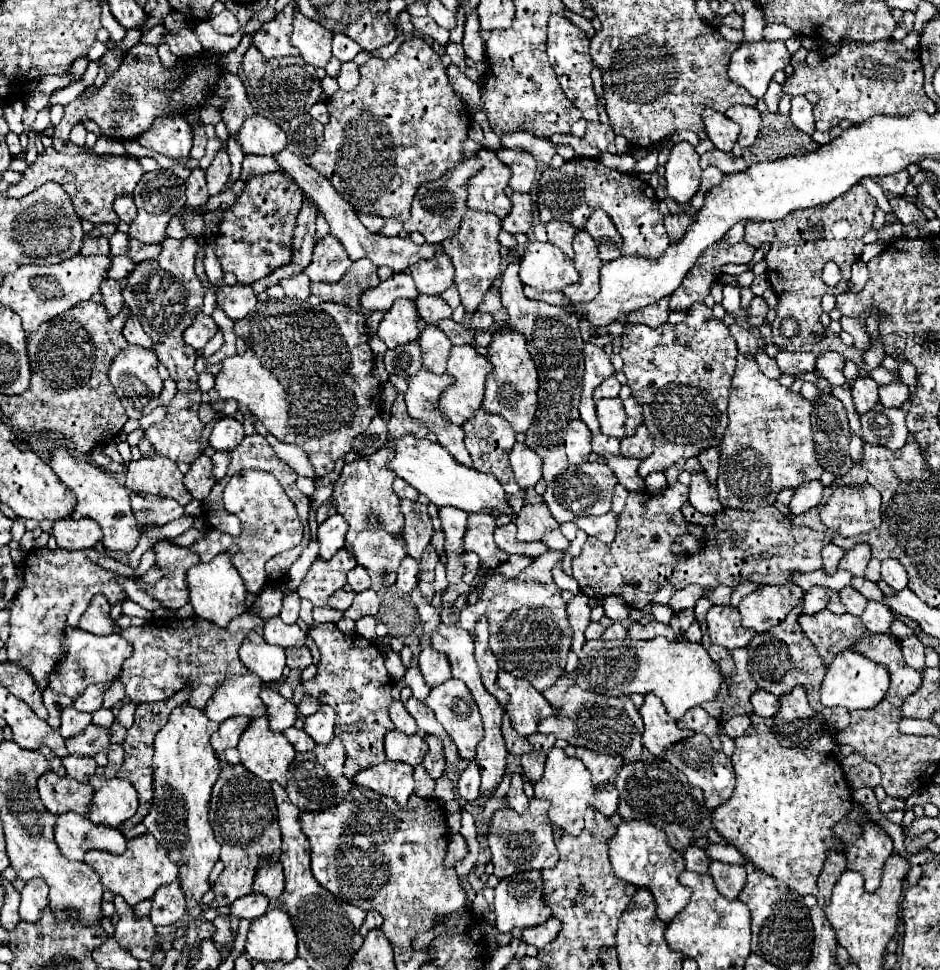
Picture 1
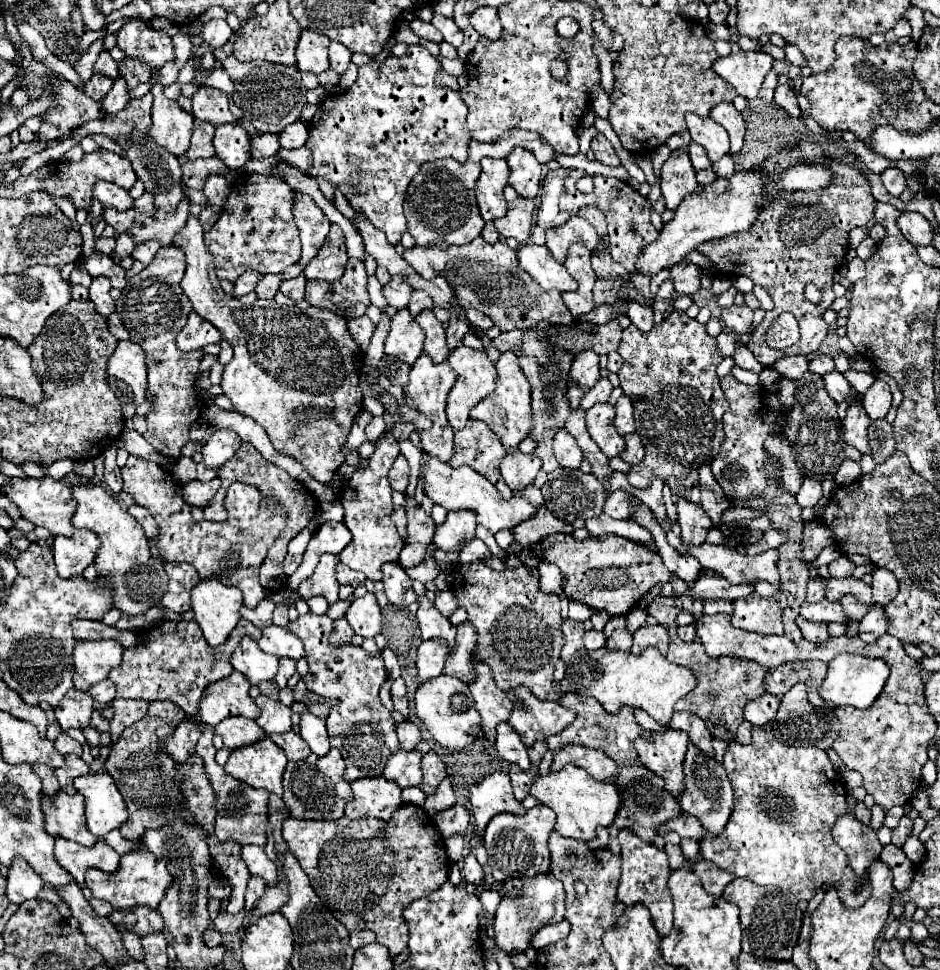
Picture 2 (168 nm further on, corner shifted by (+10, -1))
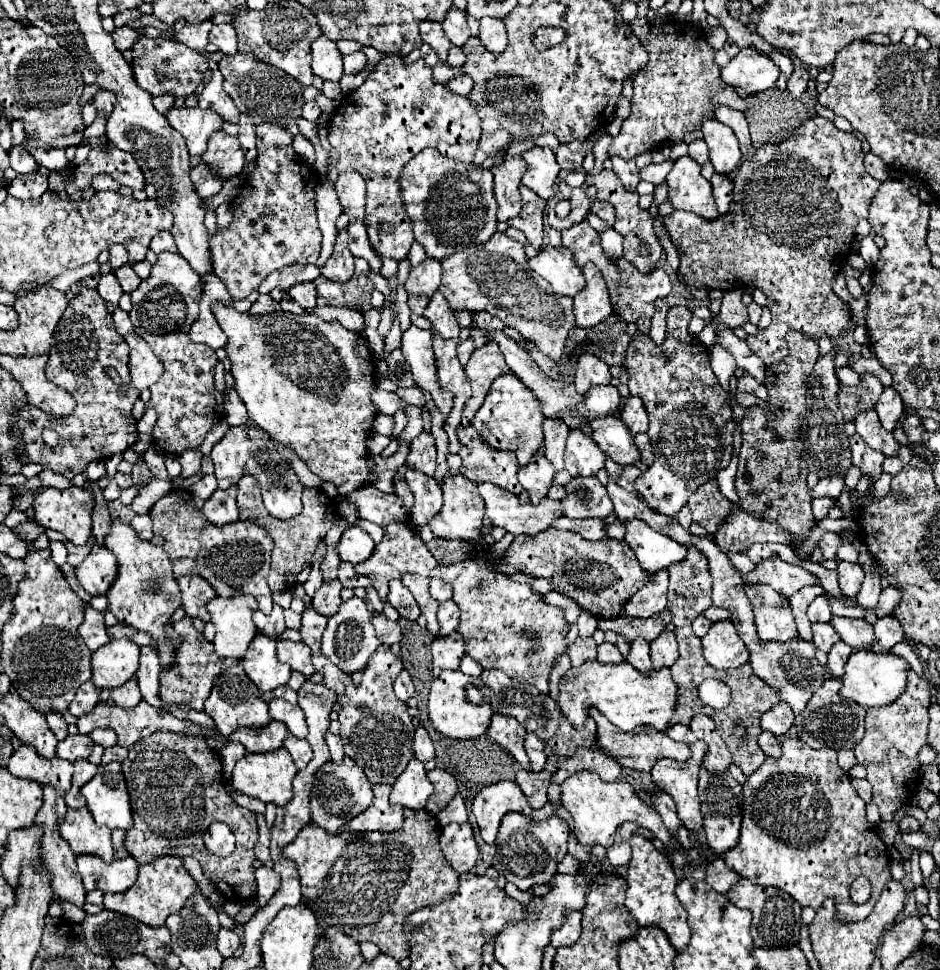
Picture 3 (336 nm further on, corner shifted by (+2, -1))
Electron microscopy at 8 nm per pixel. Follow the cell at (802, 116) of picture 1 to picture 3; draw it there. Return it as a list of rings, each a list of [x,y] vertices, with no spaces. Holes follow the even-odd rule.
[[[793,61],[793,65],[795,65],[795,71],[793,71],[793,75],[787,79],[787,91],[789,91],[789,95],[793,95],[793,97],[799,99],[799,97],[807,91],[809,75],[807,75],[807,71],[803,69],[801,61]]]

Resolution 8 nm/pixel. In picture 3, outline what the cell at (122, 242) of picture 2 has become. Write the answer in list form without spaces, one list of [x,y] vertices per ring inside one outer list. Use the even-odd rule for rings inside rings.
[[[113,245],[113,247],[109,247],[109,253],[111,253],[111,257],[109,257],[111,269],[119,269],[119,267],[127,265],[129,253],[127,253],[127,249],[125,249],[123,245]]]

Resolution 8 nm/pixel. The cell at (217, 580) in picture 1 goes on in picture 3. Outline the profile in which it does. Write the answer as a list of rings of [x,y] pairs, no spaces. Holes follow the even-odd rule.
[[[217,595],[207,603],[207,611],[211,615],[211,623],[217,629],[217,635],[213,639],[215,653],[223,659],[241,659],[249,641],[257,635],[257,629],[251,621],[253,611],[257,611],[257,601],[251,595]]]

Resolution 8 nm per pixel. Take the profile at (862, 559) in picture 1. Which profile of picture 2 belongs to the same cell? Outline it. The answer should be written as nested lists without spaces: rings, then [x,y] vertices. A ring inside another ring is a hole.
[[[839,557],[837,561],[829,563],[829,575],[831,577],[851,577],[855,571],[855,565],[847,557]]]

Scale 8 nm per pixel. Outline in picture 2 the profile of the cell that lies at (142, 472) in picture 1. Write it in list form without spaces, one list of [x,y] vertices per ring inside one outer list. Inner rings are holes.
[[[129,455],[125,467],[121,467],[123,491],[135,499],[135,505],[143,505],[155,517],[159,525],[159,553],[163,561],[169,563],[189,563],[197,569],[201,579],[217,577],[229,587],[243,591],[245,605],[249,609],[257,607],[259,601],[267,597],[267,591],[259,583],[259,567],[267,555],[267,549],[275,543],[277,535],[285,527],[285,515],[277,513],[273,507],[259,505],[259,491],[255,487],[233,483],[229,487],[225,507],[225,521],[193,521],[187,515],[187,503],[181,497],[181,483],[171,477],[169,471],[161,469],[153,461]]]

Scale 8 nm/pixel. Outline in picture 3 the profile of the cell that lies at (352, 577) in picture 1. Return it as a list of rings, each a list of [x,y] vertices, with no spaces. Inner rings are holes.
[[[341,563],[339,565],[339,581],[341,581],[344,588],[352,589],[367,588],[373,584],[372,579],[357,575],[357,571],[355,571],[355,567],[351,563]]]

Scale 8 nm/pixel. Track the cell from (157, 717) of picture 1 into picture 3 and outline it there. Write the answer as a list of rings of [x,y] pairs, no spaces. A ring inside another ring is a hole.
[[[155,731],[129,749],[121,767],[133,809],[133,827],[125,835],[125,849],[135,861],[149,863],[159,855],[189,855],[201,863],[205,877],[213,881],[223,895],[229,891],[233,901],[249,897],[251,891],[247,889],[255,879],[253,845],[259,835],[255,813],[235,805],[227,795],[219,755],[207,749],[205,737]],[[215,821],[225,821],[237,837],[235,851],[229,857],[217,857],[203,845],[205,829]],[[153,837],[157,837],[157,841],[153,841]]]

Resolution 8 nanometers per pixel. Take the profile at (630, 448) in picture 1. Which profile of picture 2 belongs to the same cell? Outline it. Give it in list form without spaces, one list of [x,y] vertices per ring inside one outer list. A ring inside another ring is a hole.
[[[637,433],[625,435],[625,443],[627,443],[627,447],[625,447],[625,451],[621,453],[621,459],[627,461],[627,463],[631,463],[631,465],[641,463],[643,457],[645,457],[645,447],[643,447],[641,439],[637,437]]]

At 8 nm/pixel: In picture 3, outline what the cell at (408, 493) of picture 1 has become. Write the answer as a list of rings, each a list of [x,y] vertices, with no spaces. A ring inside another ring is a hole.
[[[425,431],[411,441],[409,457],[405,463],[409,469],[421,471],[423,475],[433,475],[435,473],[435,443],[433,437],[427,435]]]

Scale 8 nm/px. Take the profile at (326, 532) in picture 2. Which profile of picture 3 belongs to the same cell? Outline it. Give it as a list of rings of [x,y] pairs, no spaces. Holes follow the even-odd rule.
[[[351,525],[343,531],[339,543],[335,545],[341,561],[349,561],[349,563],[361,563],[369,557],[369,553],[373,553],[373,539],[359,529],[357,525]]]

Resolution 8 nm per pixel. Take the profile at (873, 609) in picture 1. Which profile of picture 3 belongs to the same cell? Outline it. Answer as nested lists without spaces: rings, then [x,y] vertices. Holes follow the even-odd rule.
[[[893,615],[877,619],[873,627],[875,627],[875,639],[871,649],[877,653],[887,653],[895,643],[901,643],[905,639],[899,619]]]

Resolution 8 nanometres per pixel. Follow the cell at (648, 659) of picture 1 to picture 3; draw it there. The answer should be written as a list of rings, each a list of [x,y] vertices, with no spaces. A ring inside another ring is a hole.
[[[593,659],[577,669],[571,667],[563,675],[559,683],[557,705],[561,713],[565,713],[569,723],[575,725],[577,729],[583,725],[587,707],[597,707],[613,725],[617,725],[625,733],[633,731],[637,725],[651,725],[659,731],[667,731],[673,711],[677,707],[677,697],[679,687],[671,677],[669,667],[663,667],[659,671],[653,669],[651,673],[641,673],[627,661],[613,665],[613,663],[599,663]]]

